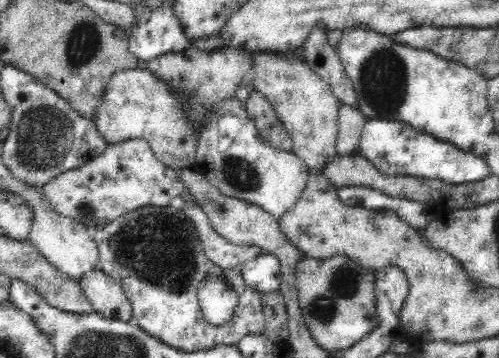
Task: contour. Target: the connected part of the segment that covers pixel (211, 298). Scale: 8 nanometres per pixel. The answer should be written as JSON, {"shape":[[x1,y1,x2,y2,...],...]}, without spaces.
{"shape":[[208,274,199,283,196,297,202,315,207,322,215,326,228,322,238,305,236,290,228,284,226,275,210,276]]}

